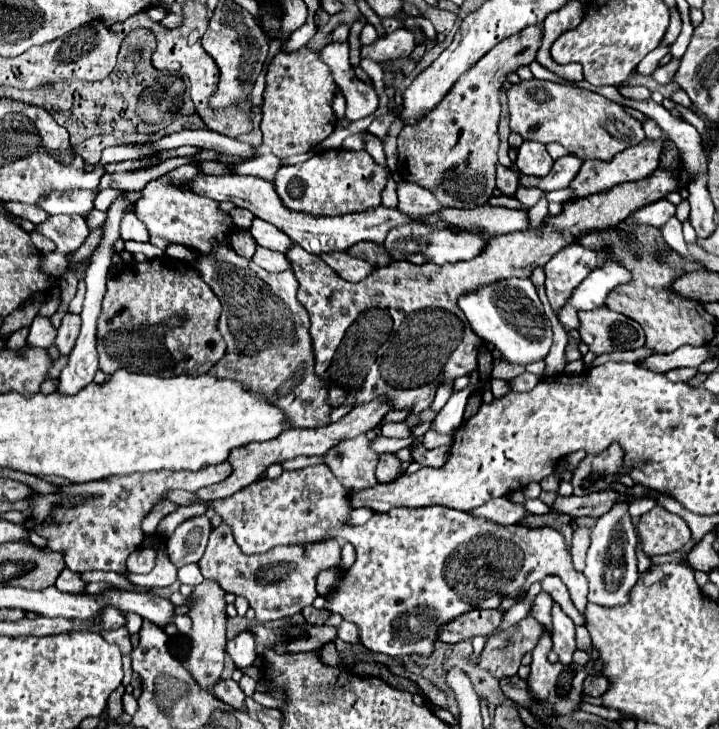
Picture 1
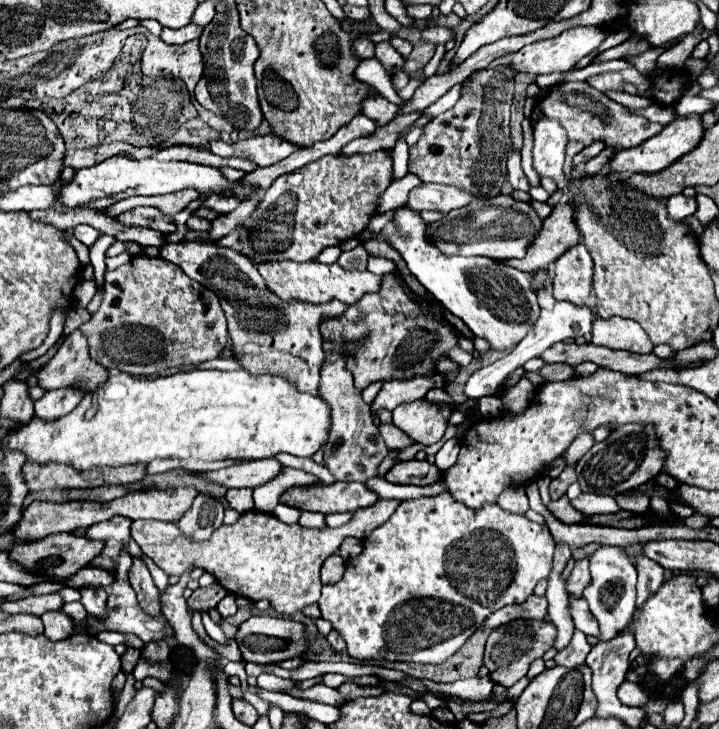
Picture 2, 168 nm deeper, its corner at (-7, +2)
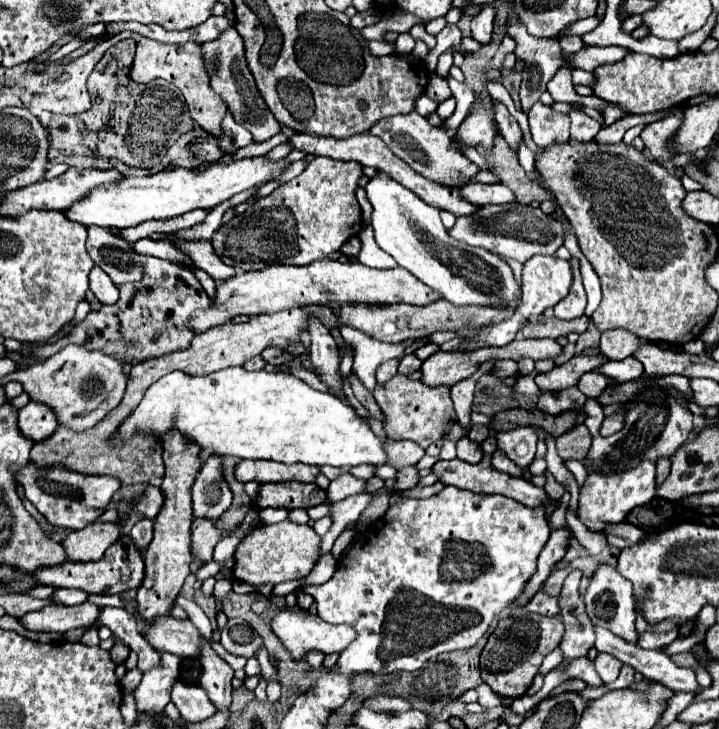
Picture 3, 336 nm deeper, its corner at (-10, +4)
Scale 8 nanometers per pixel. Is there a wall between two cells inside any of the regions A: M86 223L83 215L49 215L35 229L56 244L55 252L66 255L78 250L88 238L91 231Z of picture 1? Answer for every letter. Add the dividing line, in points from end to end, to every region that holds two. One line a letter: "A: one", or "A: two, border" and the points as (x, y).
A: one

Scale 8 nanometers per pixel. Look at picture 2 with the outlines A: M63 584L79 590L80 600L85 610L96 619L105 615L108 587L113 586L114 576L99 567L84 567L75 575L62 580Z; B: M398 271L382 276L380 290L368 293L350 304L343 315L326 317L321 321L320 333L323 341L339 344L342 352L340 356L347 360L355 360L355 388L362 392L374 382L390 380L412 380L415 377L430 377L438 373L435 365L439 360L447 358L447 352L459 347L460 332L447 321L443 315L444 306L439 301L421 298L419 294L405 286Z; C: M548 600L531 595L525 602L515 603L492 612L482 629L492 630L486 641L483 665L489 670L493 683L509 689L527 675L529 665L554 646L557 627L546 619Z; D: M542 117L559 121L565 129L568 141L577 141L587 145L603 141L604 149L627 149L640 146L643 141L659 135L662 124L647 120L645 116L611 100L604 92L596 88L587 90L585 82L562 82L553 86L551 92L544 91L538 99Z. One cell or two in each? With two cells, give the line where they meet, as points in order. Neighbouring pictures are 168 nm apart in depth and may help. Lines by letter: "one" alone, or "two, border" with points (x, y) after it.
A: two, border (106, 588), (104, 586), (82, 586), (78, 589)
B: one
C: two, border (545, 619), (518, 618), (499, 625), (492, 630)
D: one

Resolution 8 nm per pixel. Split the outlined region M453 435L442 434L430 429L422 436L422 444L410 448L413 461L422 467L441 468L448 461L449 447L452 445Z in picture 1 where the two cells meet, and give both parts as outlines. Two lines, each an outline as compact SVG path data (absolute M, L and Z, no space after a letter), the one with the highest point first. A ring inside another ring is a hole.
M430 429L422 436L422 444L424 448L436 449L441 446L450 447L453 442L453 435L442 434Z
M418 444L409 451L413 461L420 463L422 467L441 468L448 461L449 447L446 446L428 449L423 444Z

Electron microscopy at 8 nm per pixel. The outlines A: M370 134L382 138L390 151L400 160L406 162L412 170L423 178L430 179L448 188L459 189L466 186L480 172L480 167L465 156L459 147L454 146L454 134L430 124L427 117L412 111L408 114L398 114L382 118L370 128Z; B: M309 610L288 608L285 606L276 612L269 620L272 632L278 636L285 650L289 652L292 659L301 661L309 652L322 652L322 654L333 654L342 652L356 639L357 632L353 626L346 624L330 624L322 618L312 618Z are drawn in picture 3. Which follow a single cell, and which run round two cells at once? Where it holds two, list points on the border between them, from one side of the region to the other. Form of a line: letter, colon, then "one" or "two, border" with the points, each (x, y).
A: one
B: one

